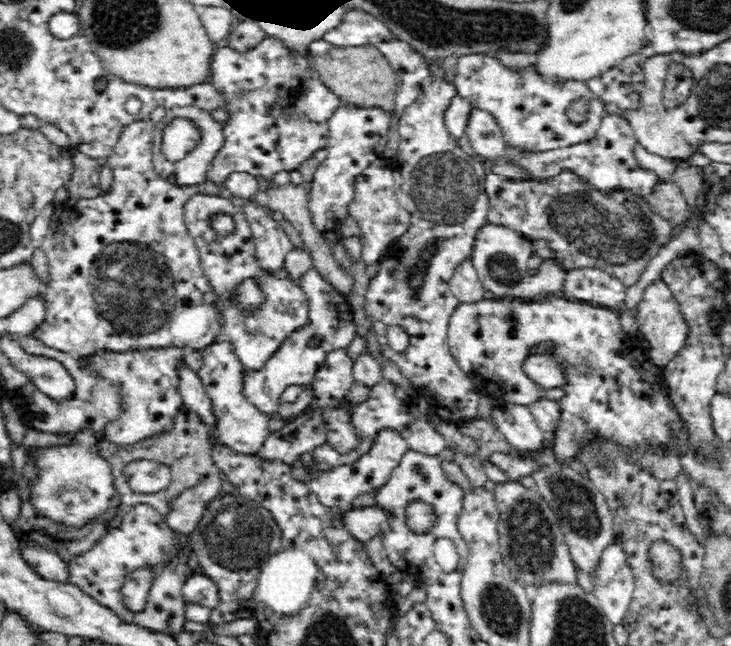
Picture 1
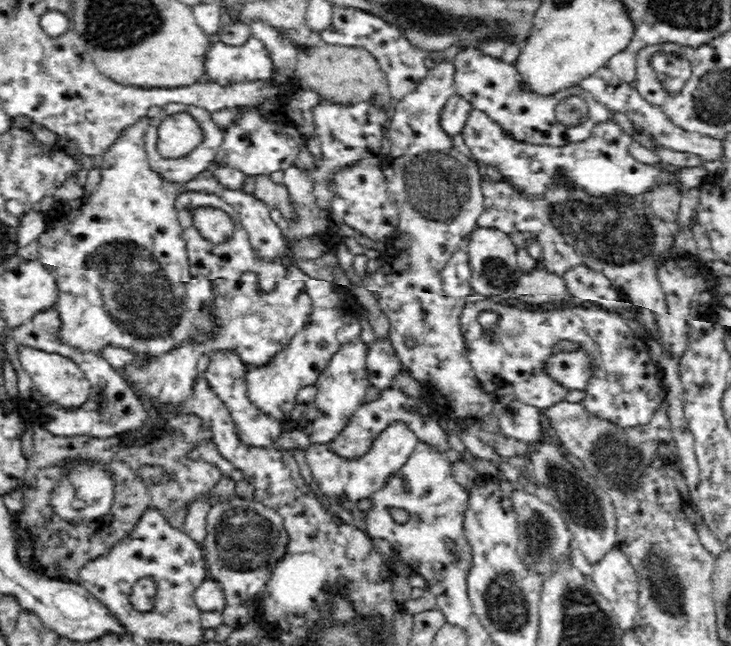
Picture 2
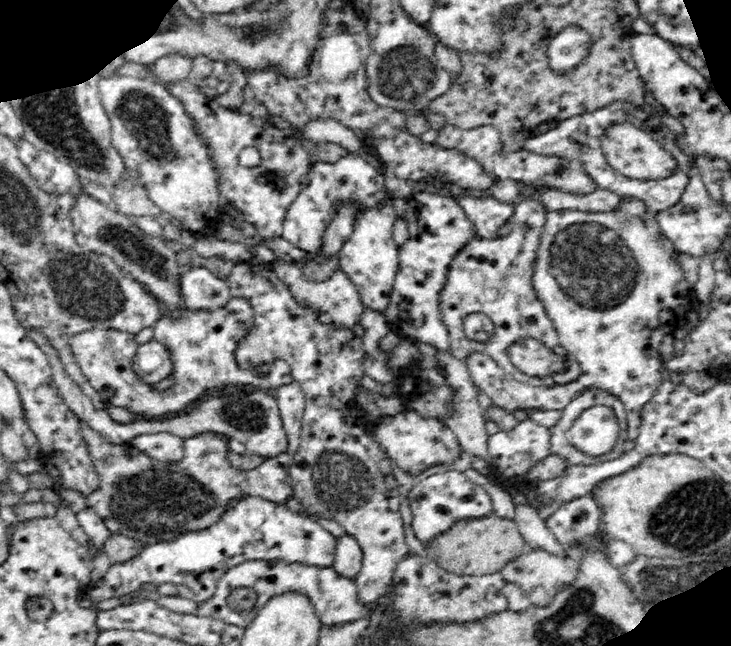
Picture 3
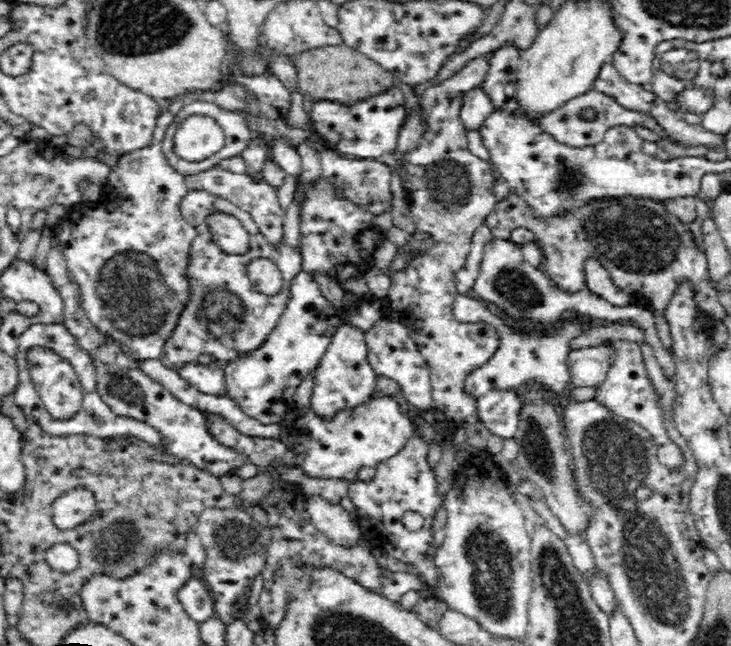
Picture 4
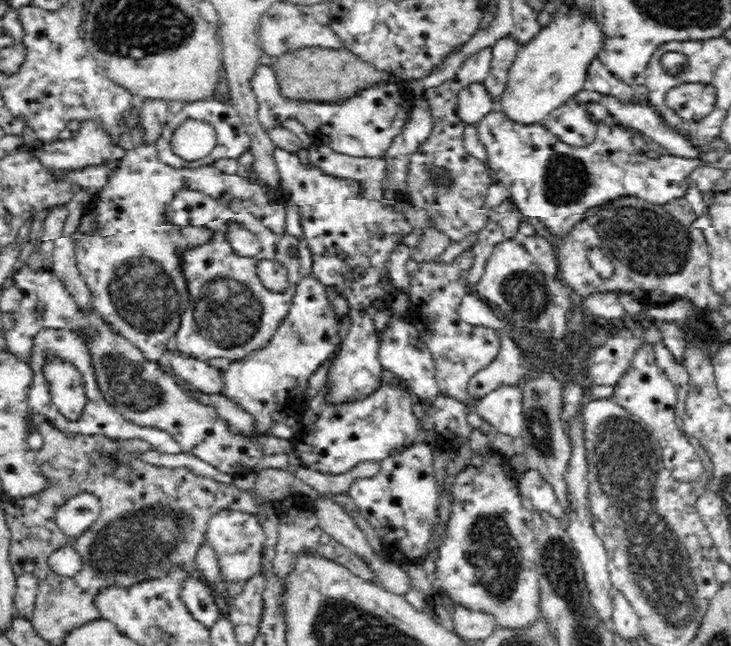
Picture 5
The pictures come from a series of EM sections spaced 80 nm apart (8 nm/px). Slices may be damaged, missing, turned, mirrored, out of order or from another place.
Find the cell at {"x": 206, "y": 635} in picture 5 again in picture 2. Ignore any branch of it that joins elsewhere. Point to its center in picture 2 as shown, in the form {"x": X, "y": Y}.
{"x": 169, "y": 556}

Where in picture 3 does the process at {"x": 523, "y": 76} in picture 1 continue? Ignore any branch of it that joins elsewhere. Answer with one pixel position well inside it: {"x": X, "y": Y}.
{"x": 334, "y": 598}

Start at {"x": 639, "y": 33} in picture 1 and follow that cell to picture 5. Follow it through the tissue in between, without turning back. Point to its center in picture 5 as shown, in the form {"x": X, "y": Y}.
{"x": 550, "y": 69}

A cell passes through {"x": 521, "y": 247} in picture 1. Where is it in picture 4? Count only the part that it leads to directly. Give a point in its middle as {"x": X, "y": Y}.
{"x": 505, "y": 277}

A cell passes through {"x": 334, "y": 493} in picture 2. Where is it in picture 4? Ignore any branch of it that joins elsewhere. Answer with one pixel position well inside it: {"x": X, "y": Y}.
{"x": 336, "y": 447}

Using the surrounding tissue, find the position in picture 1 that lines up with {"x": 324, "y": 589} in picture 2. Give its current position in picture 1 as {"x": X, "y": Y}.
{"x": 315, "y": 588}

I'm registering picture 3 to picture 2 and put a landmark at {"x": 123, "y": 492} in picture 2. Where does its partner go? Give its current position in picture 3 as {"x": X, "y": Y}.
{"x": 536, "y": 73}

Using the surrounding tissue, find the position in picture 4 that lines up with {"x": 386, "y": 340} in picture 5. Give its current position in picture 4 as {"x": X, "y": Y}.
{"x": 379, "y": 340}

